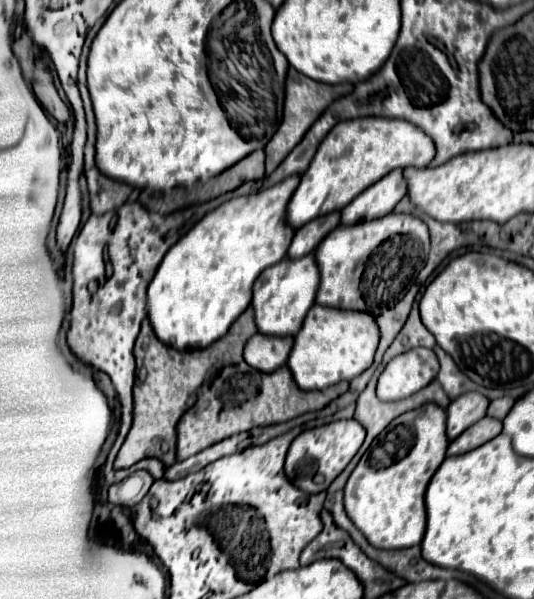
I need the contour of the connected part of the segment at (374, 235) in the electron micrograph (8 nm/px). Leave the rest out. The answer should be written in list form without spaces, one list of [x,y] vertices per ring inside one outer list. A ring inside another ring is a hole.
[[[388,213],[386,217],[378,217],[374,221],[360,221],[358,225],[338,225],[338,229],[332,229],[316,249],[316,263],[320,267],[320,289],[316,295],[316,303],[336,309],[370,311],[378,315],[378,309],[382,309],[382,305],[368,305],[360,293],[360,275],[364,273],[364,265],[370,253],[392,235],[412,235],[412,249],[418,249],[418,245],[426,245],[426,233],[426,223],[408,213]]]

